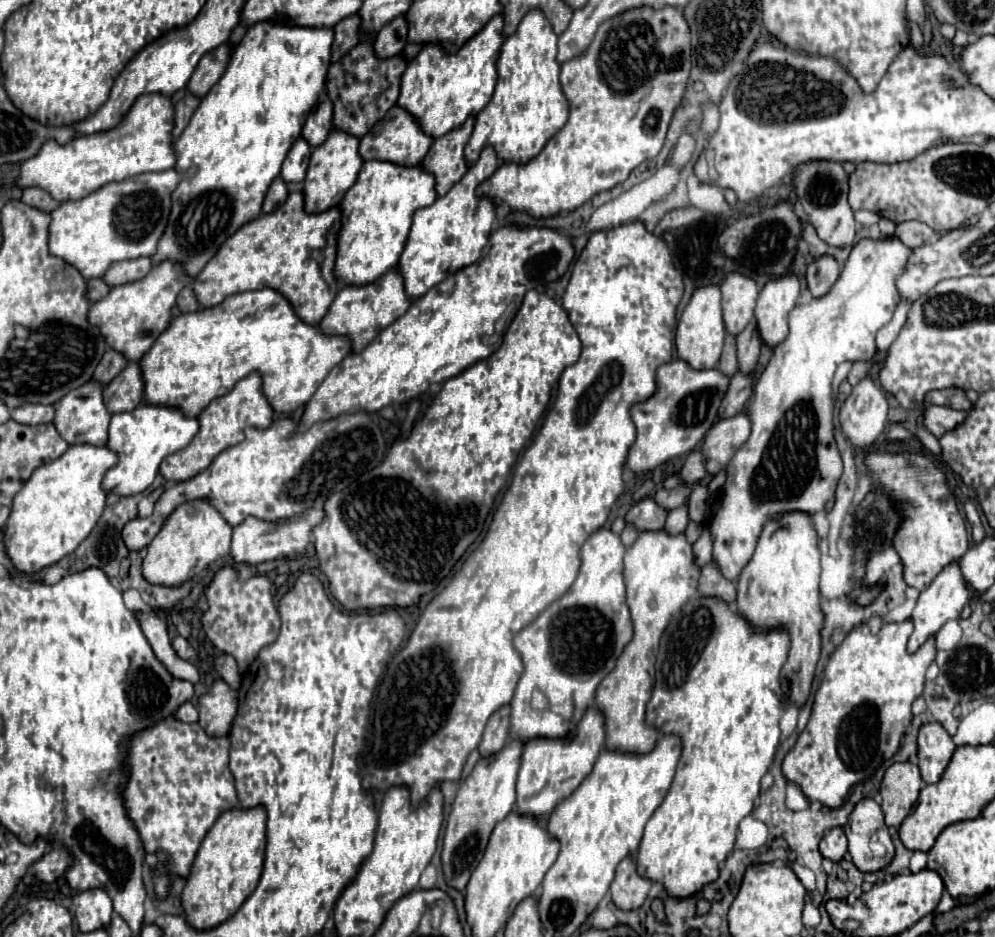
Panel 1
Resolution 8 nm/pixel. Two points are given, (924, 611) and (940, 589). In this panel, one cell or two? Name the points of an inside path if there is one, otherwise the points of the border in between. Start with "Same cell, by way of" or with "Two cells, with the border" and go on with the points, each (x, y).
Same cell, by way of (940, 600)

